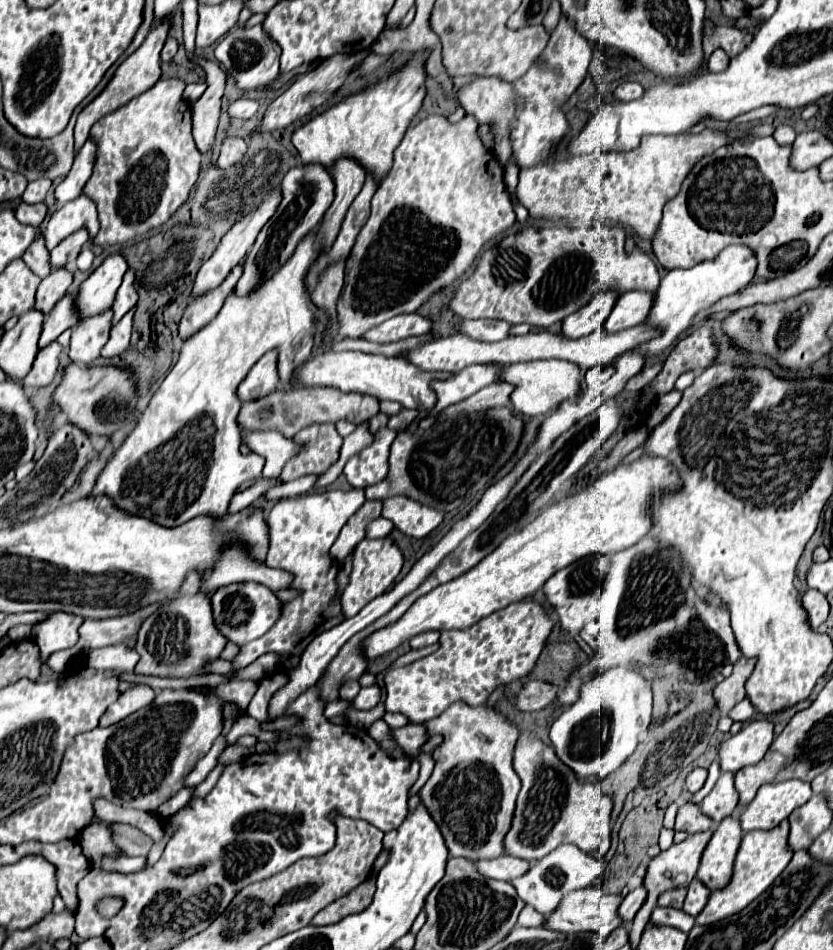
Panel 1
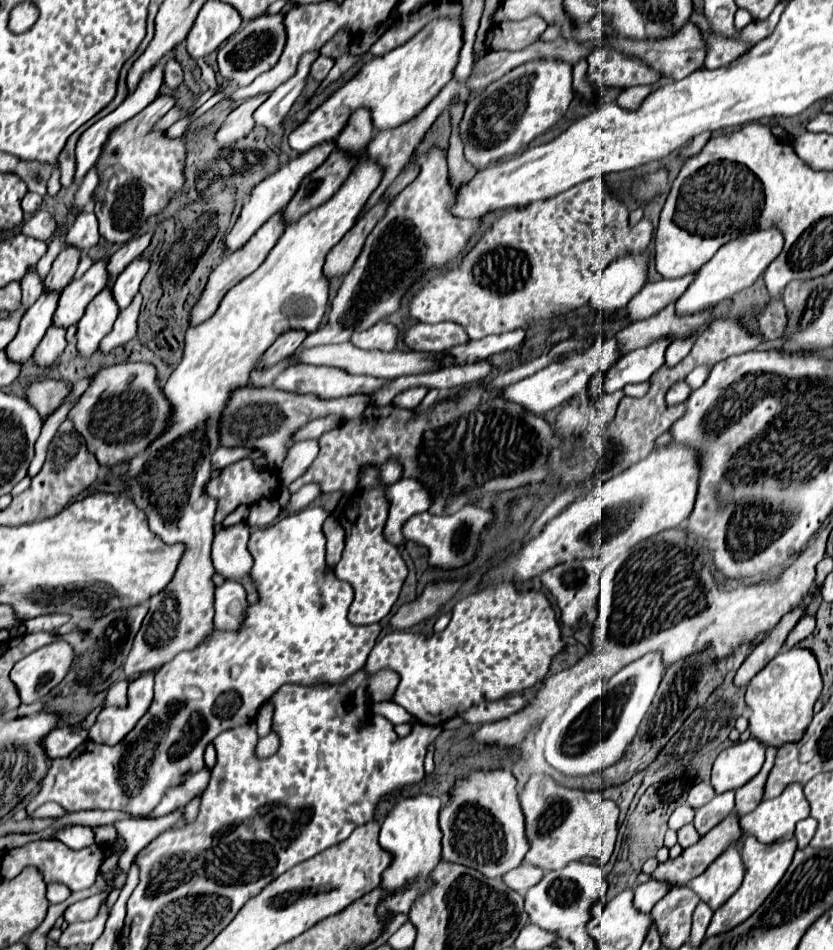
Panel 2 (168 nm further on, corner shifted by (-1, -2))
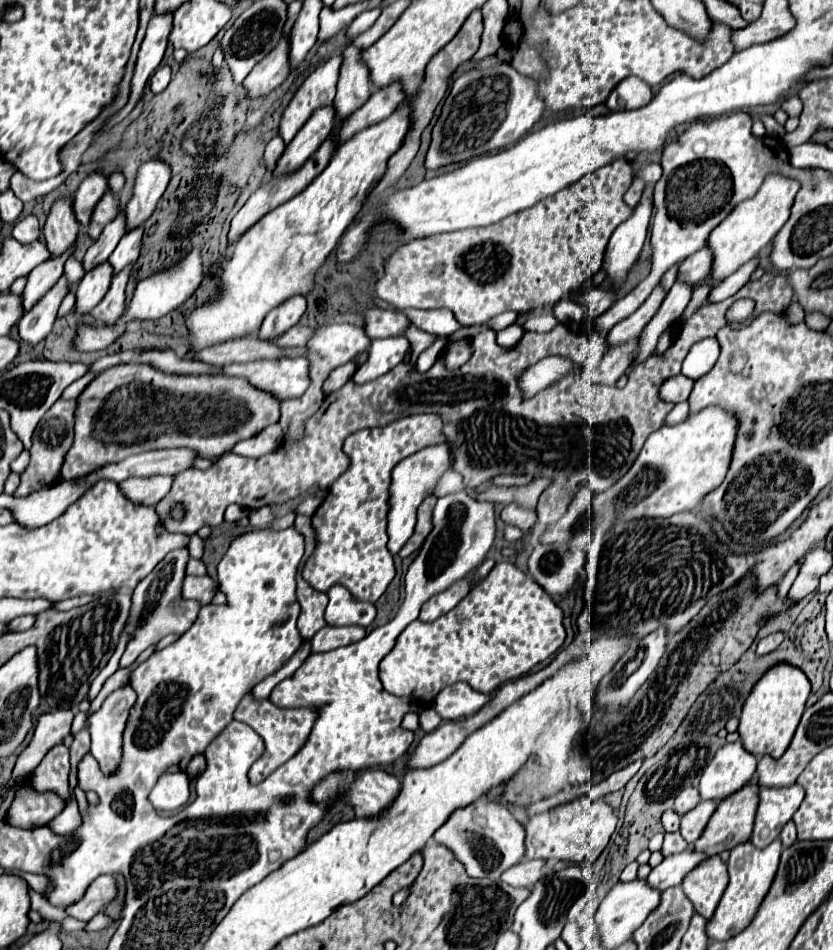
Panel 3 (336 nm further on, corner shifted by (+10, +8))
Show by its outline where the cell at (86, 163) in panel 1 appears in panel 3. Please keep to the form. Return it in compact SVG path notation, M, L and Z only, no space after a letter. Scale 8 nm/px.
M172 14L154 16L150 20L146 36L144 36L144 40L140 44L140 50L138 50L138 60L136 60L136 66L134 66L132 82L130 82L128 102L116 114L112 114L108 118L108 122L106 122L108 128L118 124L118 122L122 122L134 110L134 106L140 102L140 98L142 98L142 94L146 90L148 78L154 74L154 70L162 62L170 30L172 30Z

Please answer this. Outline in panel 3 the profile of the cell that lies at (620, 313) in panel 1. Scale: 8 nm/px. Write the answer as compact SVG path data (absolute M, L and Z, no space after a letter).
M708 248L698 250L696 254L692 254L686 260L682 260L680 268L678 268L678 282L696 284L700 280L706 280L708 278L708 262L710 260L712 260L712 254L708 254Z

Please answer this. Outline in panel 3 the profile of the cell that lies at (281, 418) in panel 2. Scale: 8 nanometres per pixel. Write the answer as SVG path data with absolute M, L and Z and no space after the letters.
M118 364L118 366L112 366L112 368L106 368L104 372L100 372L86 388L84 392L76 398L76 424L74 424L74 444L72 448L68 450L66 454L66 460L64 460L64 466L62 466L62 472L60 472L60 478L62 480L68 480L68 478L78 478L78 476L84 476L104 464L110 464L110 462L120 462L132 454L140 454L144 450L158 450L158 448L194 448L194 450L200 450L200 456L206 456L206 458L212 458L212 456L222 456L224 452L228 452L236 442L244 440L244 438L252 438L256 436L260 430L264 430L268 424L274 424L278 422L280 418L280 400L276 400L270 392L264 392L264 390L258 390L254 388L246 378L236 378L236 376L226 376L226 374L218 374L218 376L176 376L176 374L164 374L148 364Z

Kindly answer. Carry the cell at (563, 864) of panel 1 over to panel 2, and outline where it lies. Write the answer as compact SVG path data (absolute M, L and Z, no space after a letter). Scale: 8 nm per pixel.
M571 862L563 870L545 872L543 880L533 886L525 896L525 910L529 914L531 924L547 930L563 934L571 928L585 926L589 920L591 906L605 896L607 892L607 880L603 876L601 866L597 864L585 864L585 862Z

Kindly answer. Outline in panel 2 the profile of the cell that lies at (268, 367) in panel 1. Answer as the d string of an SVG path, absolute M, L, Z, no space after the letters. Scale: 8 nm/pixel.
M301 330L283 332L283 334L269 346L269 350L261 356L259 366L275 366L277 362L285 360L287 356L291 356L291 354L301 346L301 342L303 342L305 338L307 338L307 332L301 332Z

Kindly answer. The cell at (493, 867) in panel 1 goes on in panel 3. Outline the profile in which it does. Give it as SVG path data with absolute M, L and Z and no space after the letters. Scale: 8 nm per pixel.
M522 860L516 866L510 866L502 874L502 880L508 882L510 886L530 888L532 882L536 882L536 878L540 878L540 874L544 874L542 868L544 868L542 860Z

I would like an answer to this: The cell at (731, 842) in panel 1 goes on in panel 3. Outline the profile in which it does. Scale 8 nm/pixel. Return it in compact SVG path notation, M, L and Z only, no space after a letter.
M710 856L702 860L682 880L682 888L692 900L694 910L704 918L712 918L726 884L728 884L728 870L720 856Z

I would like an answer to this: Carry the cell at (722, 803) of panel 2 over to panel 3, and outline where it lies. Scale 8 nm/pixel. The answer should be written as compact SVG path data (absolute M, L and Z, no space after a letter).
M702 800L696 808L692 808L690 812L686 812L686 814L682 816L680 832L682 832L682 836L686 838L686 842L688 842L688 844L692 844L692 842L700 836L700 832L704 830L704 826L706 826L708 818L710 818L710 816L712 816L712 812L716 810L716 804L718 804L718 802Z

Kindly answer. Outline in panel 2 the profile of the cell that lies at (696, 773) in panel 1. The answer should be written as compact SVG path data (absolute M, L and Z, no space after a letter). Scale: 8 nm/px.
M697 782L697 784L689 790L689 800L687 800L687 804L689 804L693 810L697 810L697 808L705 806L707 802L711 802L713 796L715 796L715 790L711 788L711 784Z

